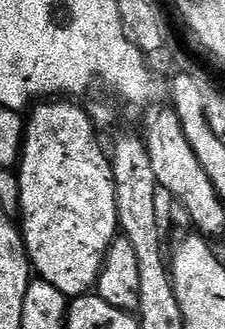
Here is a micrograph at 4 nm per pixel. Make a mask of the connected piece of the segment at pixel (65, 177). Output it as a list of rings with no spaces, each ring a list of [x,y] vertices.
[[[48,99],[37,104],[26,117],[24,150],[20,153],[18,166],[18,228],[24,238],[28,260],[39,280],[50,283],[50,287],[58,287],[58,291],[62,291],[69,299],[83,297],[95,286],[106,251],[118,235],[112,162],[105,146],[104,149],[100,146],[100,141],[92,130],[94,121],[89,110],[80,105],[83,104],[68,99]]]

